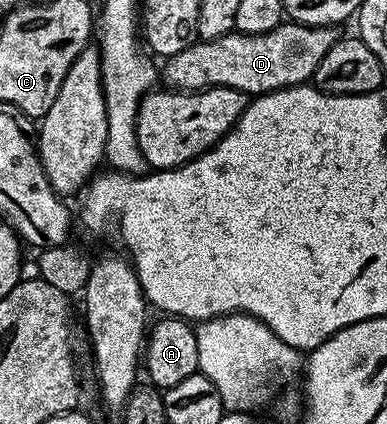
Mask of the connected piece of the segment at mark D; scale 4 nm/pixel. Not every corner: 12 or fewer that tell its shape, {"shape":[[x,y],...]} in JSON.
{"shape":[[283,22],[199,39],[161,65],[180,92],[305,84],[340,36]]}

